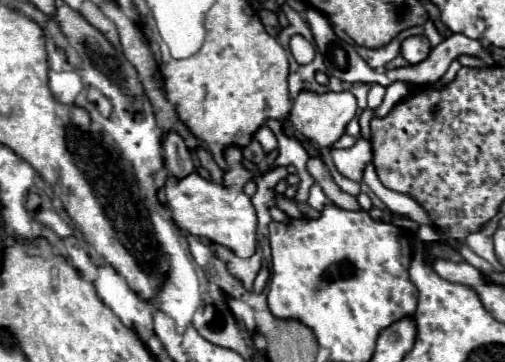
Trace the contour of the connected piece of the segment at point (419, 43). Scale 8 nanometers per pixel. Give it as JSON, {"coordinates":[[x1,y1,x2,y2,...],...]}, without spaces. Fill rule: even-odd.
{"coordinates":[[410,36,402,42,402,56,410,62,422,62,430,54,430,44,426,36]]}

